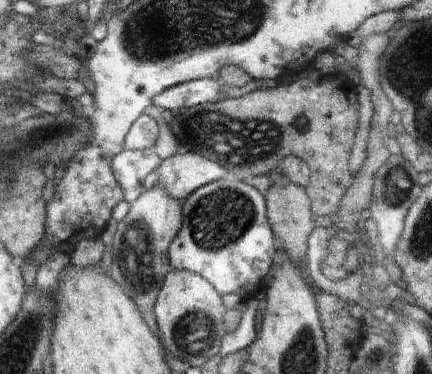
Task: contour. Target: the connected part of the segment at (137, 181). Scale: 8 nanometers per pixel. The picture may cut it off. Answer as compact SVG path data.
M153 149L121 150L111 164L113 175L123 191L123 199L133 203L147 187L143 184L145 177L161 165Z

